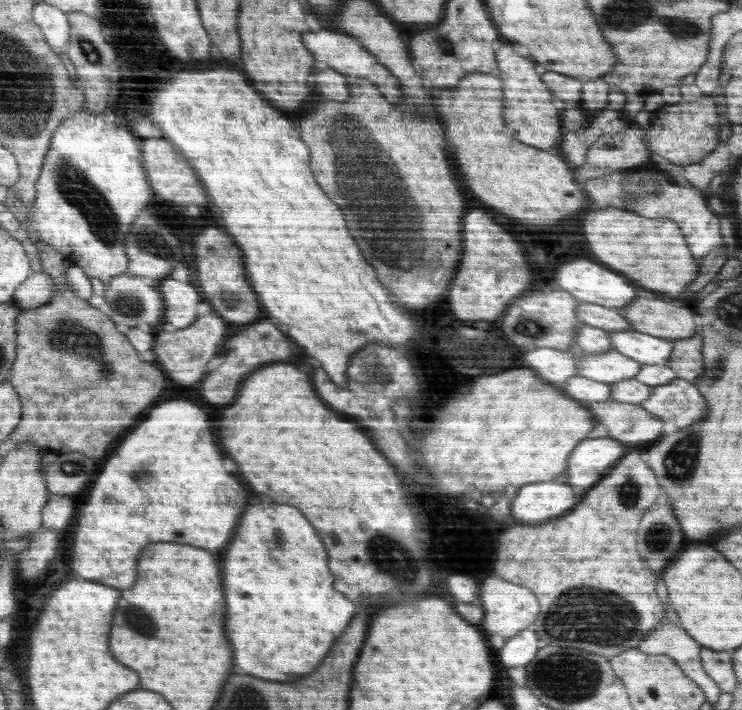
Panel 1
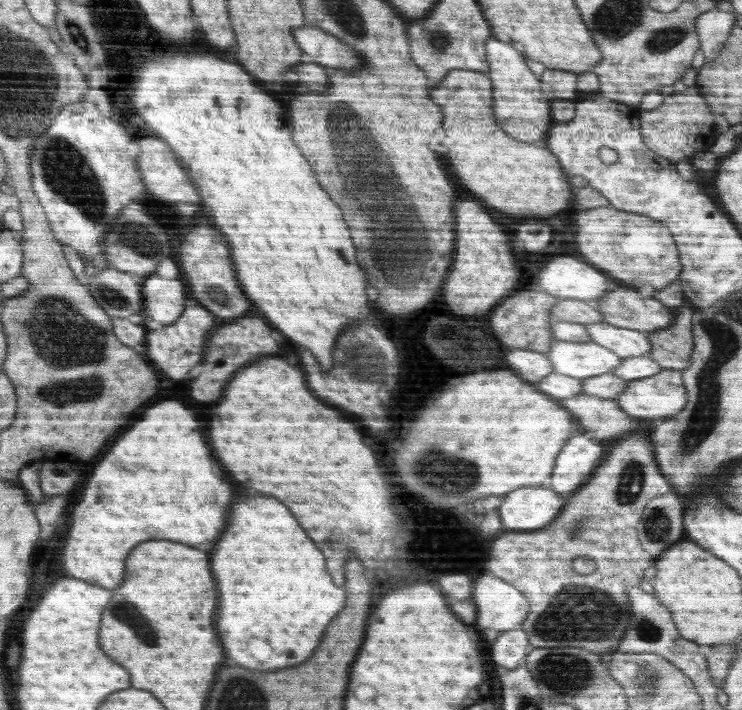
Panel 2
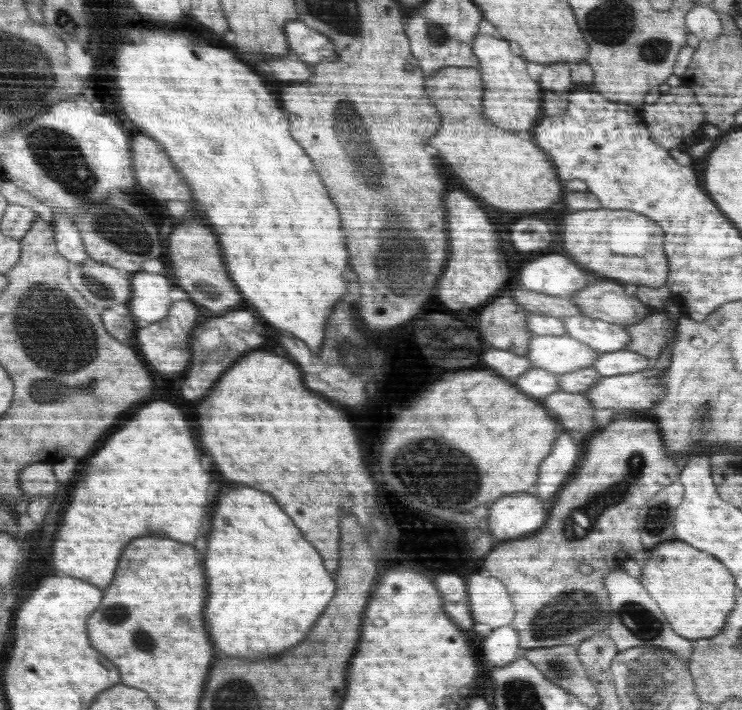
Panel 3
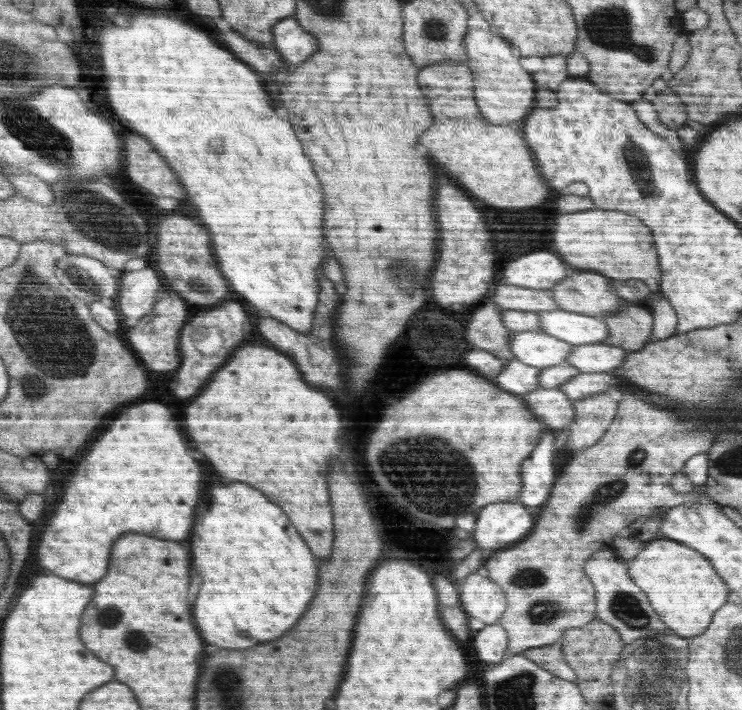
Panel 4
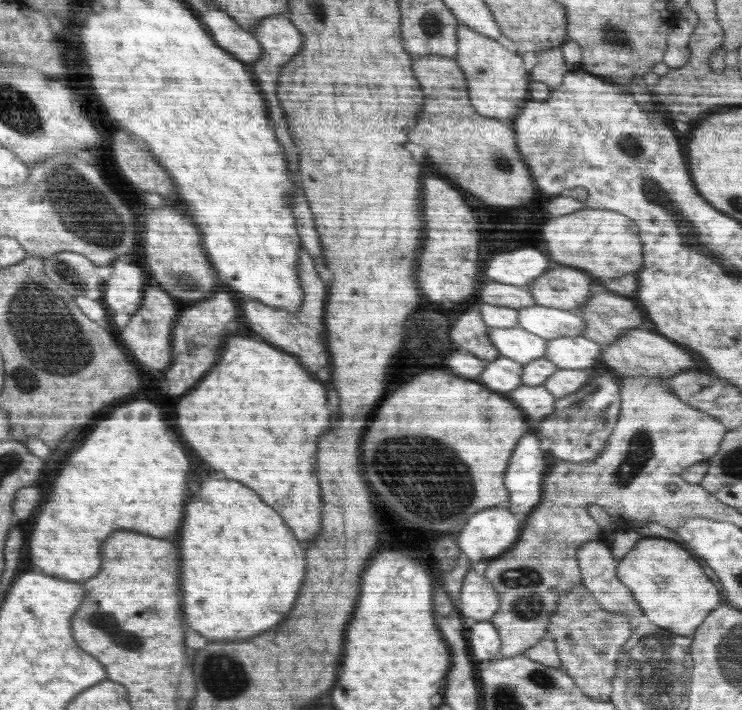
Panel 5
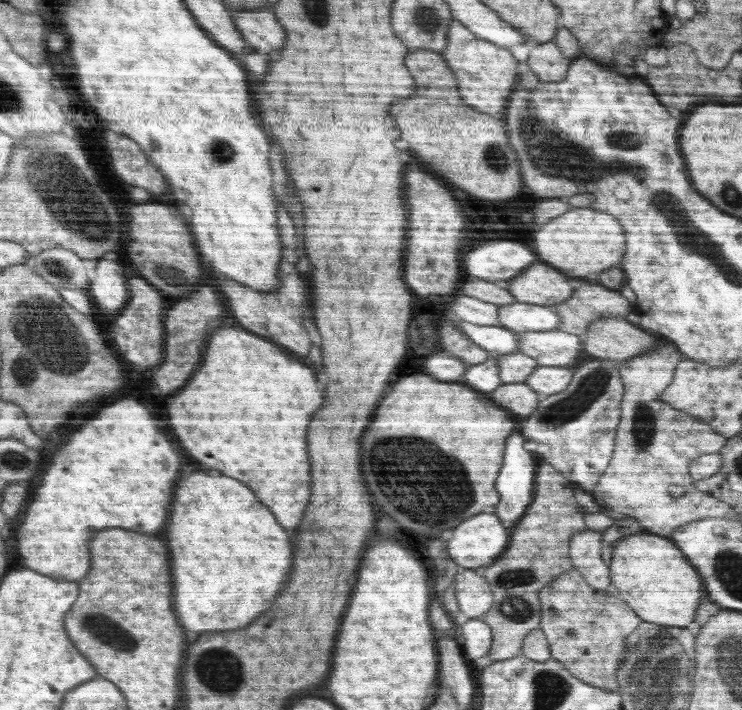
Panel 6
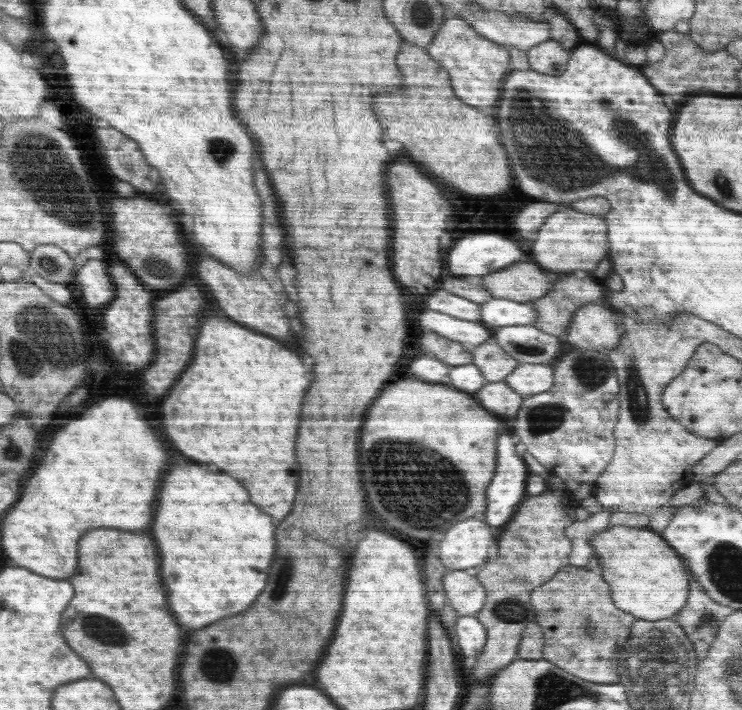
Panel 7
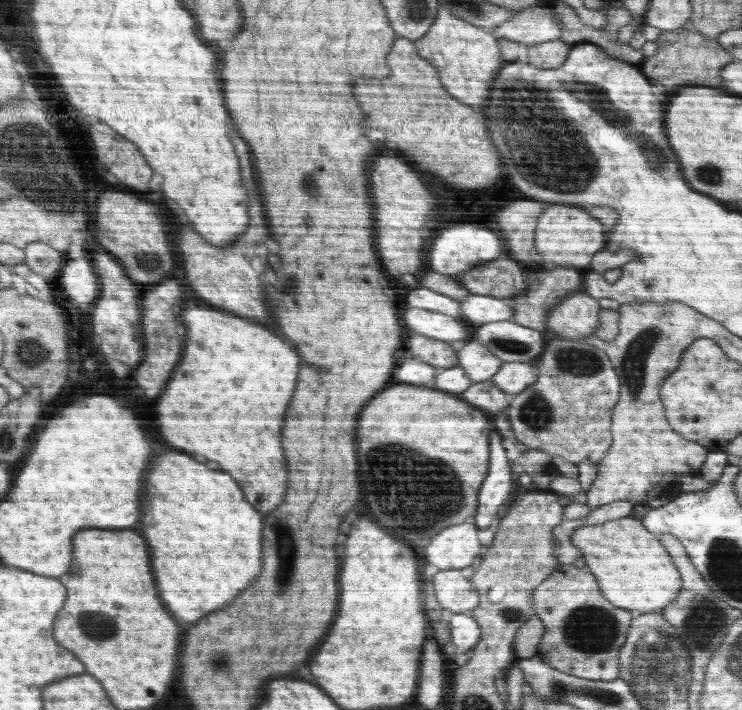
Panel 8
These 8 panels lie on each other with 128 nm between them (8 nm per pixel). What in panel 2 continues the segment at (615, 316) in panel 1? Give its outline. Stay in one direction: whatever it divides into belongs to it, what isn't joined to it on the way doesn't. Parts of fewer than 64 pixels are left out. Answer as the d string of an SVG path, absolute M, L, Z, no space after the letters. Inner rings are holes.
M558 299L549 312L558 321L581 325L604 323L595 300Z

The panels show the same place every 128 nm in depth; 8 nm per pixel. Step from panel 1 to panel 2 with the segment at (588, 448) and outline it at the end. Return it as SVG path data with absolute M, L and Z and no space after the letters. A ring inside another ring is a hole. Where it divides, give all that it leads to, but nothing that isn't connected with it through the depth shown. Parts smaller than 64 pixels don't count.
M584 432L574 434L565 442L562 454L558 454L552 478L548 478L546 485L550 490L569 497L590 478L608 449L604 442L590 439Z

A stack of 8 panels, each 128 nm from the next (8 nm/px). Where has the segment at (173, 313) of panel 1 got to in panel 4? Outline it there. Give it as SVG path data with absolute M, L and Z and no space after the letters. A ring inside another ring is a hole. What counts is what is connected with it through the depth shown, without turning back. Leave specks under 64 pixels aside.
M144 268L135 271L123 270L117 273L120 280L115 307L121 313L124 324L136 326L139 320L151 313L154 303L157 303L158 293L167 288L162 286L161 275L157 270Z

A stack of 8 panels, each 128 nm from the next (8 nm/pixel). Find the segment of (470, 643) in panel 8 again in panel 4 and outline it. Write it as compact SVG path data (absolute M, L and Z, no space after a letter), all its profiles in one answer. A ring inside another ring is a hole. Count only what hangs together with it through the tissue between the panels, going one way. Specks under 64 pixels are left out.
M499 622L486 625L482 630L474 632L474 648L482 662L498 664L509 654L509 636Z

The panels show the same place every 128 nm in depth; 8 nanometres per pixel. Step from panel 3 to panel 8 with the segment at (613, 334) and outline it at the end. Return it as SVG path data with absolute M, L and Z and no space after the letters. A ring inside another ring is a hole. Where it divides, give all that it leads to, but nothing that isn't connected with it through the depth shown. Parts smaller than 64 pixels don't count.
M470 294L459 303L462 319L474 326L487 322L510 321L513 315L512 305L502 298Z

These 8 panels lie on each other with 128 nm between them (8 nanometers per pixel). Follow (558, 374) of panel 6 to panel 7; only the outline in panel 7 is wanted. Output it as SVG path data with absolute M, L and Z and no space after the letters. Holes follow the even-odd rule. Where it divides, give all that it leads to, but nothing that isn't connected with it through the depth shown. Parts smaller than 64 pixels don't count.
M520 363L503 381L520 396L525 397L552 389L553 372L551 365Z

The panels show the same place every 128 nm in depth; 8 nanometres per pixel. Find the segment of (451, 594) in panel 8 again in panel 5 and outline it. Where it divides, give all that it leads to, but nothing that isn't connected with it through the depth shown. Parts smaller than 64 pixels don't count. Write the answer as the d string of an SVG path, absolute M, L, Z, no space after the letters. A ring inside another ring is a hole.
M470 570L463 580L457 603L458 613L476 621L489 621L500 604L501 598L498 598L498 592L492 588L492 584Z

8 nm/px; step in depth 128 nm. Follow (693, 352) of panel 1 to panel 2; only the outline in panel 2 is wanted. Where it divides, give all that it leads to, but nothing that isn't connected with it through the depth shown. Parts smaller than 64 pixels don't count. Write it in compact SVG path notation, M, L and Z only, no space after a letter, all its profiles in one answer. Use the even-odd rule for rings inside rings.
M677 307L673 325L644 332L651 344L648 356L662 369L682 372L689 365L693 347L691 322L694 313L692 308Z

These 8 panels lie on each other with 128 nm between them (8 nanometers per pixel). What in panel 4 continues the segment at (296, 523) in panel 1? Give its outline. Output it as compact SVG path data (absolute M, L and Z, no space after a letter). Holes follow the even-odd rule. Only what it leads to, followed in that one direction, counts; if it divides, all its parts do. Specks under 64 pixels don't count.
M218 484L204 494L202 504L206 506L206 512L198 514L190 538L192 564L196 574L202 578L194 600L194 620L202 638L220 648L252 648L268 642L268 638L282 636L296 624L308 608L308 602L314 598L320 560L316 560L317 556L310 552L296 528L290 526L286 514L248 484Z

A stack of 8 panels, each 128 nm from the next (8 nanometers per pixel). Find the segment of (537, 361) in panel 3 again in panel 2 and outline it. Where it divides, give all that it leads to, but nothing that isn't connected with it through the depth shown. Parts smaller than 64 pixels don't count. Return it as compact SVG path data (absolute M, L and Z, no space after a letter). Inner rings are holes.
M554 341L544 353L550 359L554 372L580 380L613 373L623 359L592 341Z

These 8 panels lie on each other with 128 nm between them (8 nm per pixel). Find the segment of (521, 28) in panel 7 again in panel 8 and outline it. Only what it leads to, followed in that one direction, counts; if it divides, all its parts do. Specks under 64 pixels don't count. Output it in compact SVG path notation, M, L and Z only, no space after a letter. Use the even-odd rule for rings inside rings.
M550 5L537 6L534 10L518 11L511 20L497 26L492 34L498 40L505 38L525 45L540 44L559 39L562 25Z

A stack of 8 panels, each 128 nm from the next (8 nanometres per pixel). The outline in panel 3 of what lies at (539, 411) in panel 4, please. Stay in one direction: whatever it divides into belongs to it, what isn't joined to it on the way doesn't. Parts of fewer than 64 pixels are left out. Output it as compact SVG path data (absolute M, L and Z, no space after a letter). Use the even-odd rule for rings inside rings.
M558 391L539 400L566 430L578 430L589 436L601 430L594 419L594 408L585 394Z

